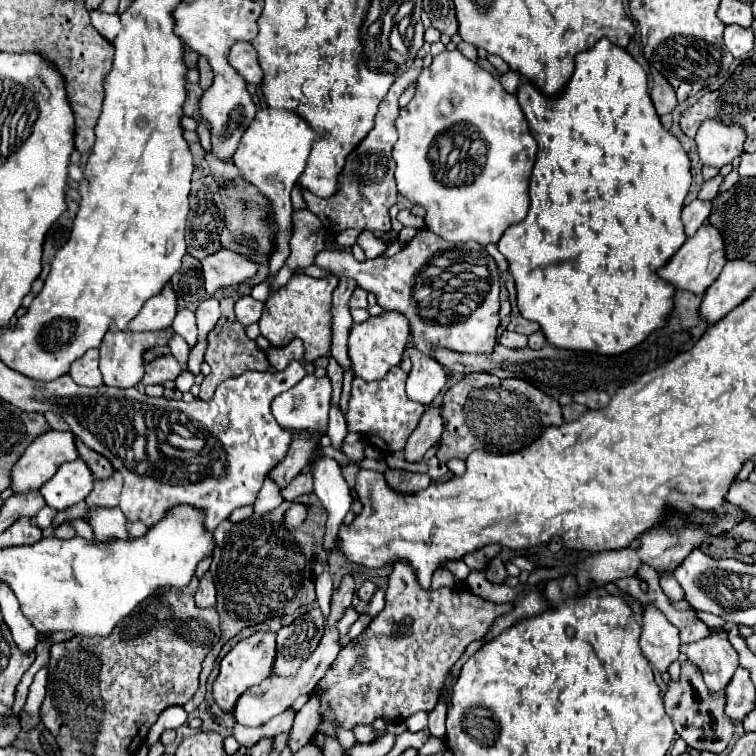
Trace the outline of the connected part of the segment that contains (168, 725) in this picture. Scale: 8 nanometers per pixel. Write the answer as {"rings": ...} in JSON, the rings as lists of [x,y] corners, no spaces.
{"rings":[[[172,705],[172,707],[164,709],[164,711],[160,713],[158,721],[150,727],[148,737],[146,737],[146,745],[148,745],[148,747],[154,745],[154,743],[160,739],[162,731],[166,731],[166,729],[178,729],[180,725],[186,723],[186,719],[188,719],[188,713],[186,713],[180,705]]]}

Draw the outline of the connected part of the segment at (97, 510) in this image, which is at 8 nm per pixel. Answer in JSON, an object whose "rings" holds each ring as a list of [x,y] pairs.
{"rings":[[[92,507],[88,523],[98,541],[106,541],[112,537],[116,539],[128,537],[126,517],[120,511],[120,507]]]}

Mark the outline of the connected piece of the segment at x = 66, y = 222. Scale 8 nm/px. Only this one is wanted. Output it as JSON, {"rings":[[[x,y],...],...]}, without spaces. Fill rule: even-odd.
{"rings":[[[70,201],[68,211],[58,219],[58,223],[54,223],[50,227],[50,231],[46,235],[46,243],[44,243],[44,257],[42,257],[42,273],[40,273],[40,279],[44,279],[48,275],[50,261],[54,259],[56,251],[66,243],[68,233],[70,233],[72,223],[74,223],[74,217],[76,217],[76,211],[78,211],[78,203],[76,201]]]}

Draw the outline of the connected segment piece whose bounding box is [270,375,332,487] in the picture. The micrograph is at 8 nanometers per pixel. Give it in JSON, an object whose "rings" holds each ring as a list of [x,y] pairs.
{"rings":[[[306,375],[298,385],[294,385],[290,391],[278,395],[272,403],[272,413],[276,417],[276,421],[292,431],[292,445],[288,449],[288,455],[282,463],[278,463],[278,467],[274,467],[274,471],[270,471],[270,477],[280,485],[286,487],[308,463],[310,457],[314,455],[314,449],[318,449],[320,445],[320,429],[328,427],[328,411],[330,411],[330,399],[332,399],[332,383],[330,377],[314,377],[314,375]]]}

